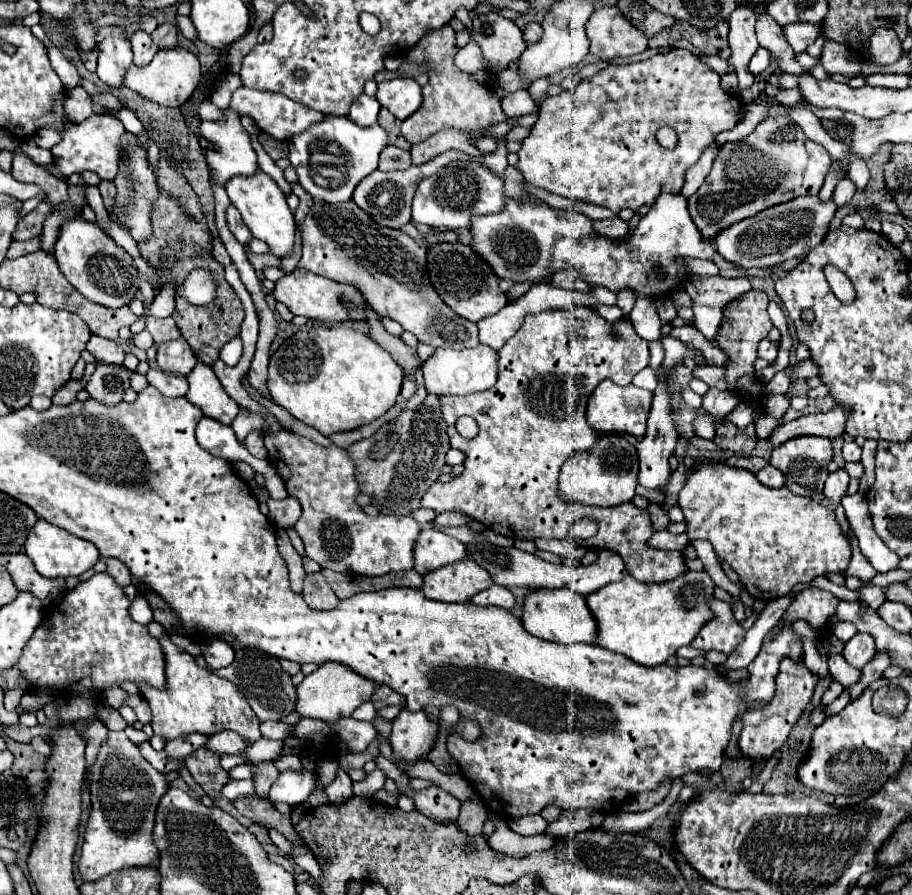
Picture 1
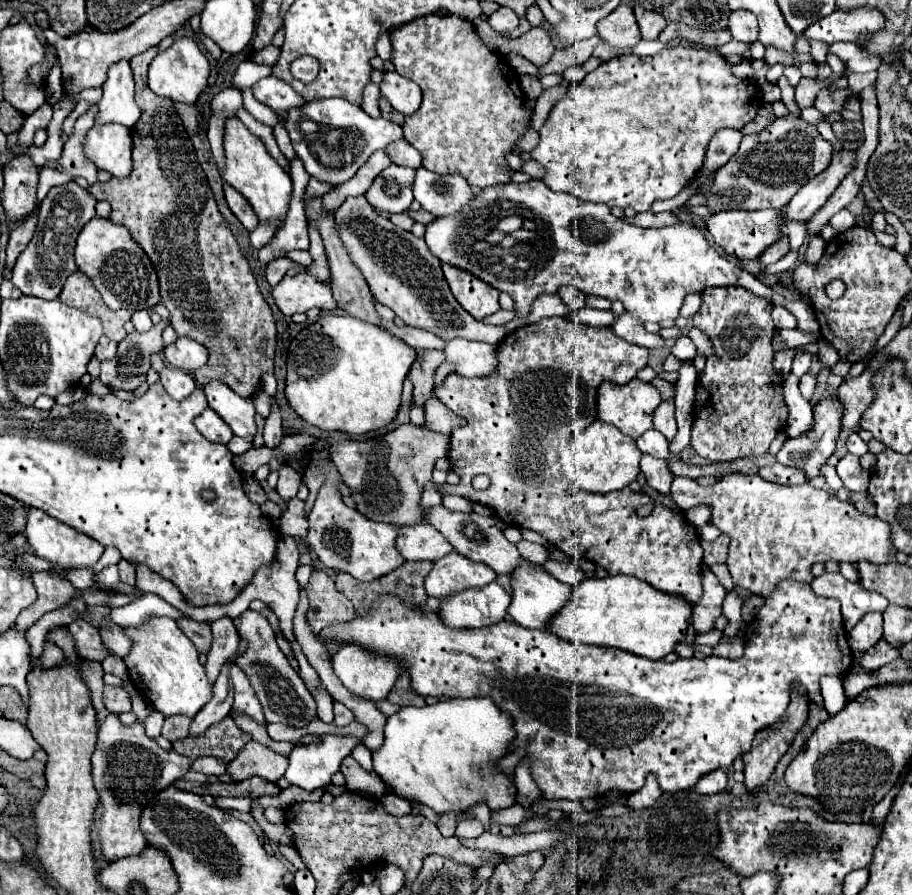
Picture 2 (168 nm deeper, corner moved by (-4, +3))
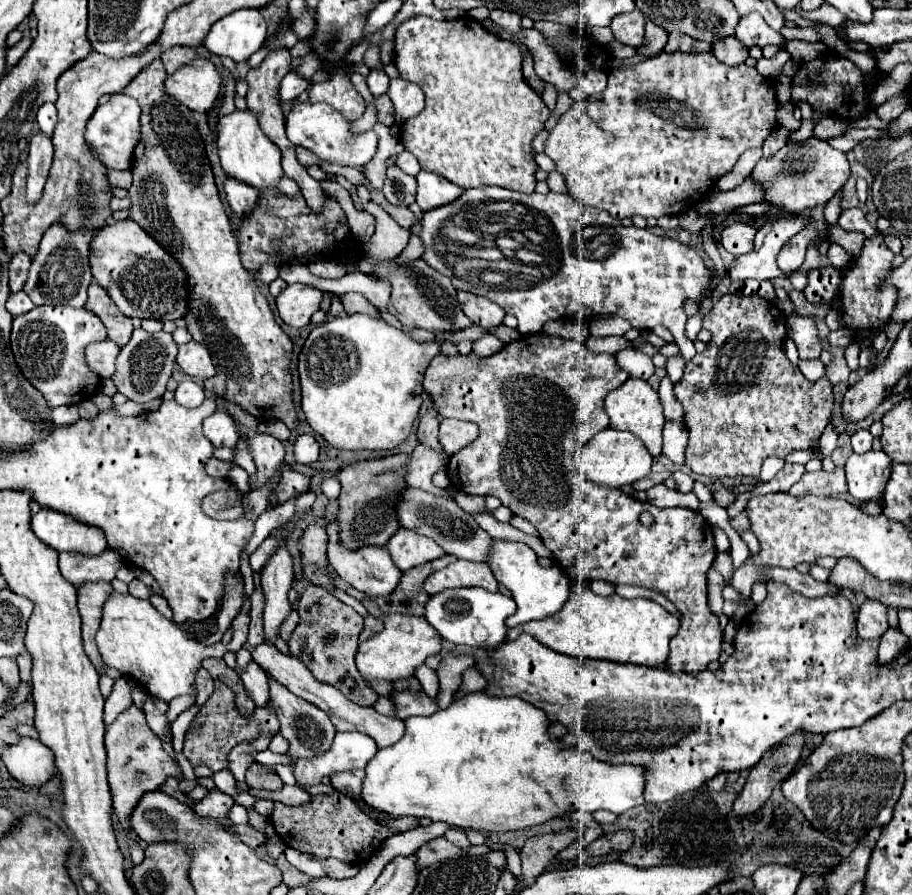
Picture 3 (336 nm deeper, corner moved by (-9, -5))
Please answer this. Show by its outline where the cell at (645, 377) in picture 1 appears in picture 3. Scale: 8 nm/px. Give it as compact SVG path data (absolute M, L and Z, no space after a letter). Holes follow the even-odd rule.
M629 348L629 350L623 350L615 356L617 360L617 366L625 372L629 372L629 376L635 376L635 378L643 378L643 380L649 380L655 372L655 366L651 362L651 358L647 354L643 354L641 350L635 350L635 348Z

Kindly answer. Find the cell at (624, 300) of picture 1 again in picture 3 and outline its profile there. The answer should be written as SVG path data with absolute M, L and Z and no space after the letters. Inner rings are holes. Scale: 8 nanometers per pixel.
M591 336L585 342L585 346L591 352L597 352L597 354L617 354L619 350L625 350L631 344L623 336L607 336L607 338L595 338L595 336Z

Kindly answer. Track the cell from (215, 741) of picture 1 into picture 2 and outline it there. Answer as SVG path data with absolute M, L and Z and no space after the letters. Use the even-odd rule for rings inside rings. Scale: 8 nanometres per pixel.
M250 740L250 742L238 752L236 759L228 764L227 770L227 773L233 779L233 783L246 780L246 778L250 778L250 776L260 776L260 778L264 778L264 780L268 780L268 782L278 782L278 780L284 776L284 772L286 772L286 756L276 754L274 750L262 746L262 744L254 742L254 740Z

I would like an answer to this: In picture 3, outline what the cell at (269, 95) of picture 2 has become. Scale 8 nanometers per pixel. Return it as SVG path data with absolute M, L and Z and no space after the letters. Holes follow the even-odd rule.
M291 70L291 72L283 78L283 82L281 82L281 90L279 90L279 94L281 94L281 102L297 100L299 94L307 90L307 86L309 86L309 82L307 82L303 76L299 76L297 72Z

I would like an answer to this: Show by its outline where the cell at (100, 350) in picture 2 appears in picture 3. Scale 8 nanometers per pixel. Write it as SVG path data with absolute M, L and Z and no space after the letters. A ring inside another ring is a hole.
M111 340L93 342L85 348L85 360L91 372L99 378L111 378L115 372L115 358L119 354L119 346Z

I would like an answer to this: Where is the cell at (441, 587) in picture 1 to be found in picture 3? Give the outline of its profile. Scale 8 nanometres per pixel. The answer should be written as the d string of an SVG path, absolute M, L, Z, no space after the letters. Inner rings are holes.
M457 560L455 564L449 564L447 568L433 572L423 584L427 594L437 594L445 588L463 588L463 586L481 586L489 592L497 592L499 582L495 580L491 568L485 562Z

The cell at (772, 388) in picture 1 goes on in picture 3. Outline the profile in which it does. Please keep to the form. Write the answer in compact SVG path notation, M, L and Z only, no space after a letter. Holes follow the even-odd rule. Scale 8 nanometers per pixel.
M791 314L787 322L789 322L789 336L795 340L799 348L799 358L801 360L819 358L823 346L821 346L819 332L817 332L817 320L813 316Z

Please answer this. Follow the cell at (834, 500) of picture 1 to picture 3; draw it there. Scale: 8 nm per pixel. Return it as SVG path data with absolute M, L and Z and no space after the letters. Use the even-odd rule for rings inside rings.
M869 450L865 454L851 454L845 468L849 494L859 502L867 502L883 494L891 476L891 458L883 450Z

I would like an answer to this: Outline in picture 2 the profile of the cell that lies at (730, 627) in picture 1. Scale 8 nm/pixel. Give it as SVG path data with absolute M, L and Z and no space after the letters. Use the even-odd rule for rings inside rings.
M710 570L702 572L702 586L704 586L702 598L694 604L692 610L692 626L696 634L706 634L714 630L716 618L722 616L722 602L726 596L724 586Z

